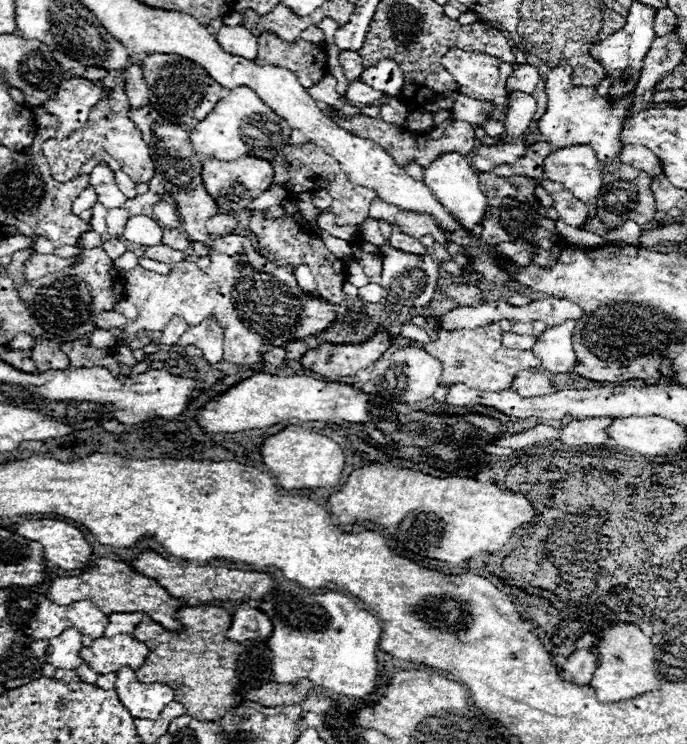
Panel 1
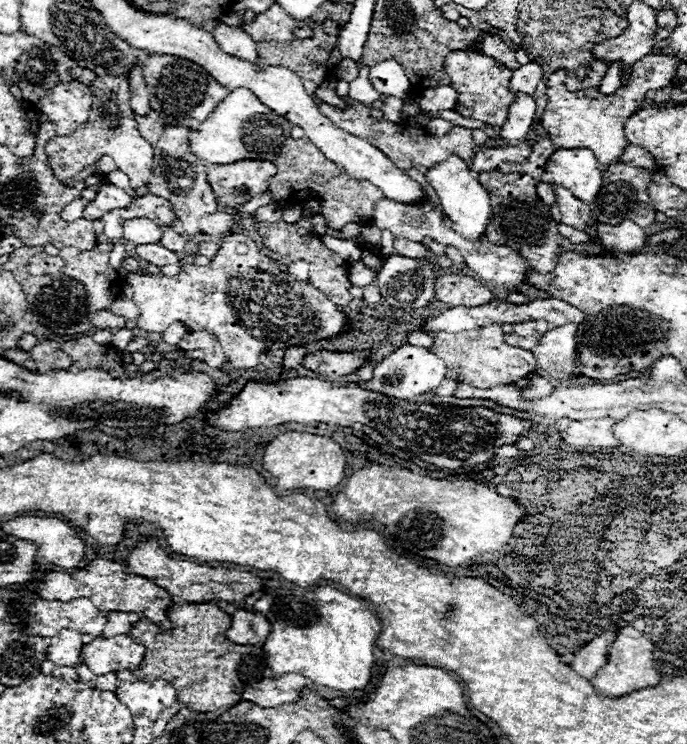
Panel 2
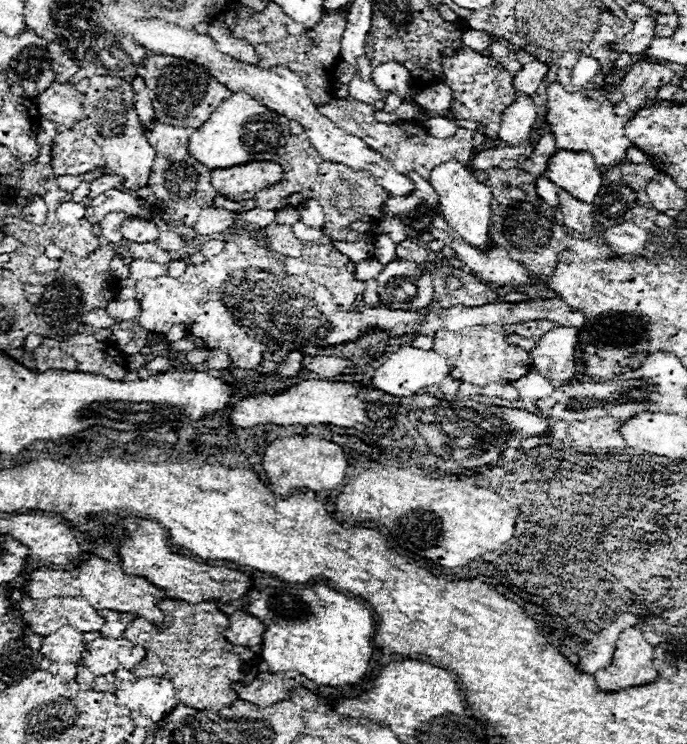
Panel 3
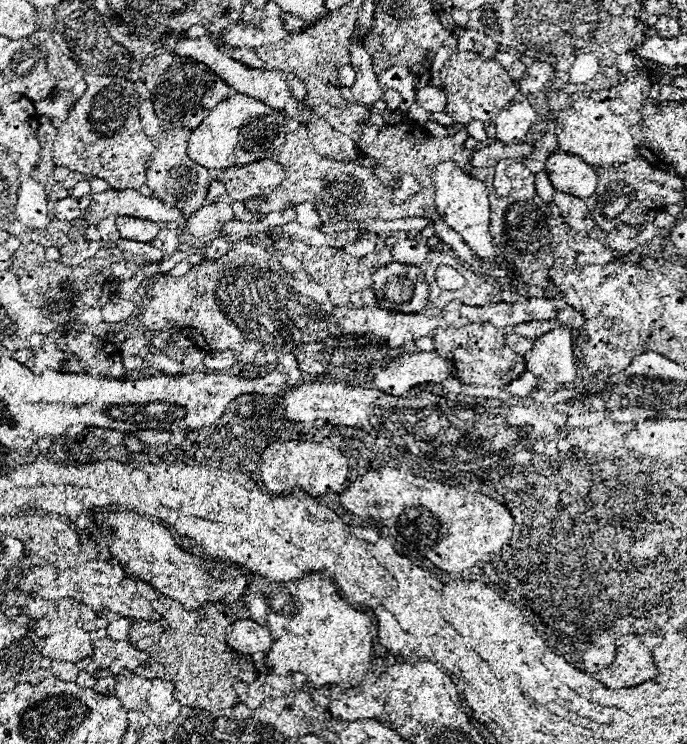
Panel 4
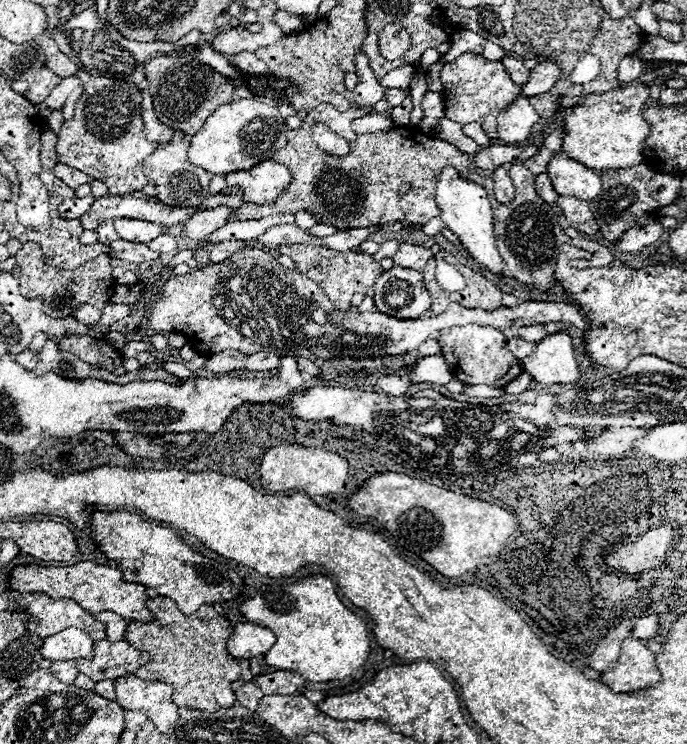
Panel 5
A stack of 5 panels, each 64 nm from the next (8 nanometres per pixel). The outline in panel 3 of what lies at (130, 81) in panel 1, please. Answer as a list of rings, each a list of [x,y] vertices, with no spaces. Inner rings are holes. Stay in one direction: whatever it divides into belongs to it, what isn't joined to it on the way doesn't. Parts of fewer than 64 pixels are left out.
[[[140,76],[134,78],[132,90],[136,94],[136,112],[138,112],[138,118],[140,118],[144,128],[150,128],[156,122],[156,114],[154,114],[154,108],[152,108],[152,100],[148,96],[148,88],[146,88],[146,84],[144,84],[144,80]]]

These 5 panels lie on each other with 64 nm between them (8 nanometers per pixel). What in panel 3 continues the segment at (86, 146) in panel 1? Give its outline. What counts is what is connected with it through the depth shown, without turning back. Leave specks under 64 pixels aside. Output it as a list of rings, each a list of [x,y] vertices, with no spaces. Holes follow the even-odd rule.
[[[94,74],[90,76],[90,86],[86,92],[86,98],[82,102],[84,118],[76,122],[70,130],[58,132],[58,136],[52,142],[52,168],[56,174],[84,174],[94,168],[102,168],[104,172],[112,172],[124,178],[124,188],[136,190],[138,186],[146,186],[148,174],[152,168],[154,160],[154,148],[148,142],[144,128],[138,120],[138,114],[134,110],[134,94],[132,94],[132,84],[124,82],[122,78],[116,76],[102,76]]]

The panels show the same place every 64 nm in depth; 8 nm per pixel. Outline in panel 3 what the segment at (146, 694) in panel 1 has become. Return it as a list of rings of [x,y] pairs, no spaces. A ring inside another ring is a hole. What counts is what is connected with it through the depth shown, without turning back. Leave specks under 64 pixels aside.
[[[130,670],[116,672],[116,698],[128,706],[128,710],[144,712],[152,722],[164,720],[176,706],[176,692],[168,678],[144,676],[136,678]]]

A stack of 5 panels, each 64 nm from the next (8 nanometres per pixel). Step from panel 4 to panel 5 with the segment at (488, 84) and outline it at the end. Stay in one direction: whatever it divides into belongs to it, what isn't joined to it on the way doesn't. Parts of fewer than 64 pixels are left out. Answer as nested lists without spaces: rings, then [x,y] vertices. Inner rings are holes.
[[[462,54],[450,64],[442,66],[440,80],[444,86],[444,108],[446,118],[458,122],[458,124],[470,124],[476,122],[482,126],[484,134],[488,138],[498,138],[498,114],[512,104],[516,98],[522,96],[522,88],[516,86],[504,66],[502,60],[488,62],[480,54]]]

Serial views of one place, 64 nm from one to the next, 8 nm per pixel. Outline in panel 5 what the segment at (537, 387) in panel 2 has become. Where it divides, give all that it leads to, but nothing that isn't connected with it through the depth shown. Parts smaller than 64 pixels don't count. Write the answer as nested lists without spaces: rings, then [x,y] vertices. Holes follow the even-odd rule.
[[[522,372],[518,378],[514,378],[512,382],[508,382],[510,388],[504,386],[504,392],[506,394],[520,394],[520,392],[524,392],[528,388],[528,382],[530,382],[530,376],[526,372]]]

